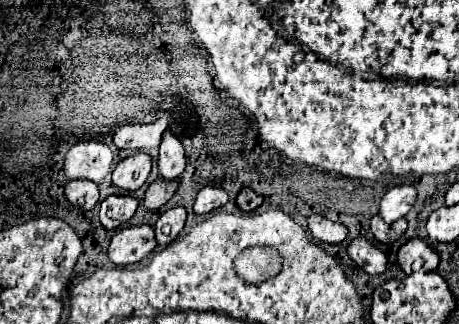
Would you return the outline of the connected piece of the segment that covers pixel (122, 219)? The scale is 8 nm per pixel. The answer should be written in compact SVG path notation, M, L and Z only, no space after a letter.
M111 195L107 197L103 203L101 203L101 213L99 213L99 219L101 219L101 225L109 231L121 227L123 223L127 223L135 209L137 209L137 199L133 197L123 197L123 195Z

